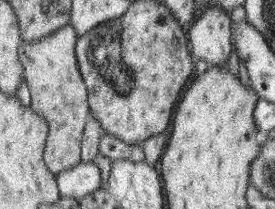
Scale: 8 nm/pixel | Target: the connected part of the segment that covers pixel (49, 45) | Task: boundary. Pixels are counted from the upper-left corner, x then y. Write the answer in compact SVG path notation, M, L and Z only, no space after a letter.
M70 24L56 30L54 34L39 39L36 43L24 42L19 47L20 59L26 68L24 79L33 96L33 104L40 110L40 115L52 122L52 135L47 149L48 167L57 174L76 167L82 161L83 131L92 121L91 96L80 71L75 45L80 34Z

